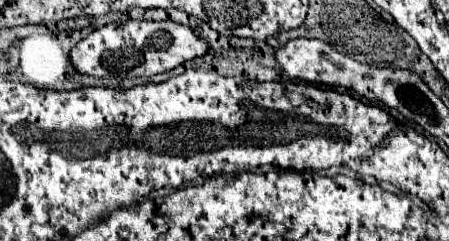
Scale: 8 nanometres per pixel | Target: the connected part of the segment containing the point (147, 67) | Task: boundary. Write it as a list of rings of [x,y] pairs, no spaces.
[[[126,21],[108,23],[94,29],[72,51],[70,59],[78,73],[92,77],[154,77],[166,73],[190,59],[204,57],[210,51],[210,43],[196,35],[190,27],[174,21]]]

